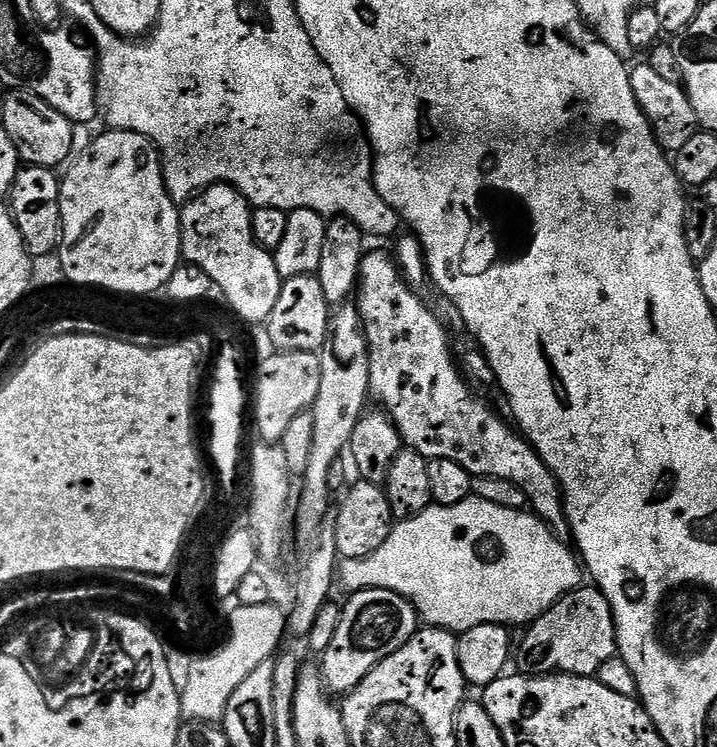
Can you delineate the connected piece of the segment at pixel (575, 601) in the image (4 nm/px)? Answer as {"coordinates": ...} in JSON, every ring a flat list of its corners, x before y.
{"coordinates":[[595,586,575,588,553,608,527,625,525,632,528,633,518,640,514,664,520,667,517,669,521,673,529,676,547,676,557,672,569,676,595,677,602,662,606,662,618,652,612,607]]}

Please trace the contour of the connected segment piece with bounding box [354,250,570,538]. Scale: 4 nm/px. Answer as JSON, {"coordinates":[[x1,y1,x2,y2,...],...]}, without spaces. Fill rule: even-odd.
{"coordinates":[[365,251,360,266,360,280,356,283,354,303,364,327,364,337,368,343,370,358,369,393,380,399,379,407,388,413,394,426,400,431,401,441,407,447,422,454,426,459,450,458,466,466,474,478,493,476,520,488,529,500,531,511,535,512,557,536,569,535,568,519,564,513,564,501,556,475,542,462,542,458,532,445,507,419,503,420,480,396,472,396,469,381,458,367,458,360,452,357,452,344,444,324,424,305,419,291,413,290,408,281,400,274,395,259,384,252]]}

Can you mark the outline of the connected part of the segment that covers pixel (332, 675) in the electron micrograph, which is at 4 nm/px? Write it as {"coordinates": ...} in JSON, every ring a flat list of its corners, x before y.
{"coordinates":[[371,588,351,593,347,599,348,605,345,603,340,613,338,630,322,654,324,682,332,694,352,692,378,662,398,651,418,631,415,606,394,590]]}

